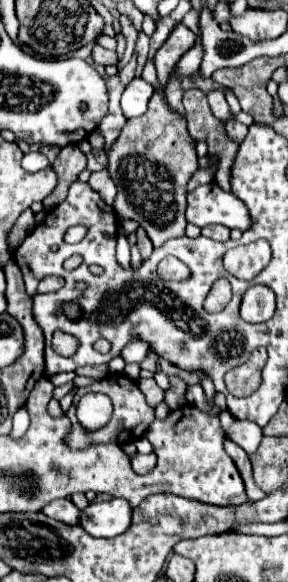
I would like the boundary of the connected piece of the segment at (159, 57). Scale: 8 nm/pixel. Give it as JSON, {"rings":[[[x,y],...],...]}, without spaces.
{"rings":[[[182,23],[172,31],[172,35],[168,37],[168,41],[158,49],[156,57],[154,57],[154,65],[156,65],[156,71],[158,71],[158,81],[162,85],[166,85],[168,77],[170,77],[170,71],[174,69],[176,61],[196,45],[196,35],[184,27]]]}

